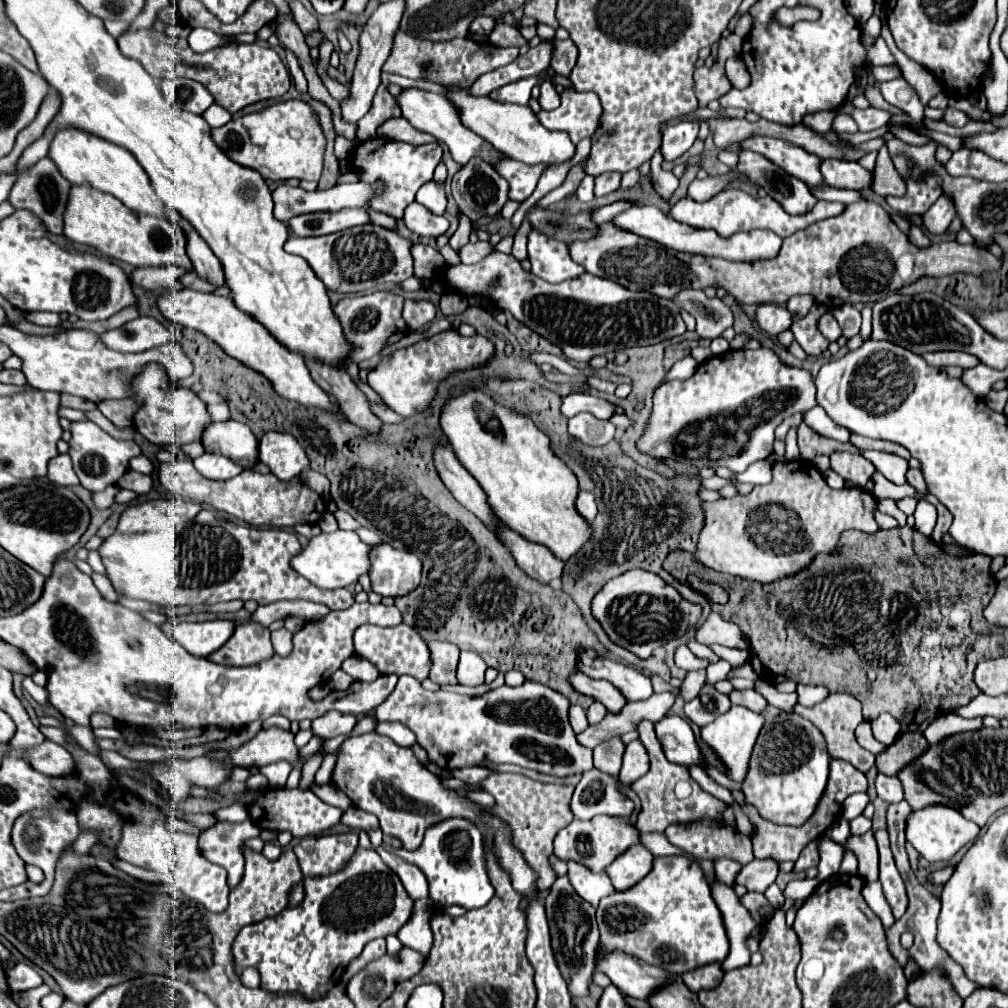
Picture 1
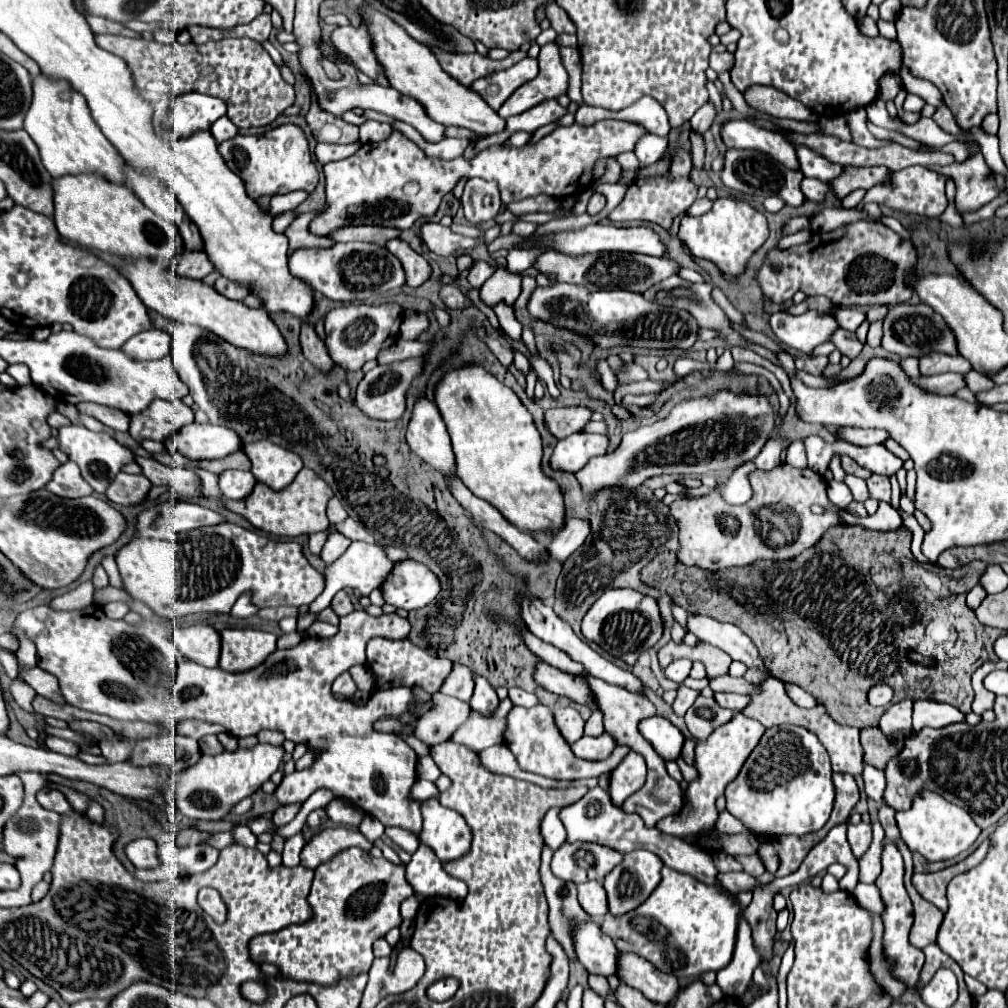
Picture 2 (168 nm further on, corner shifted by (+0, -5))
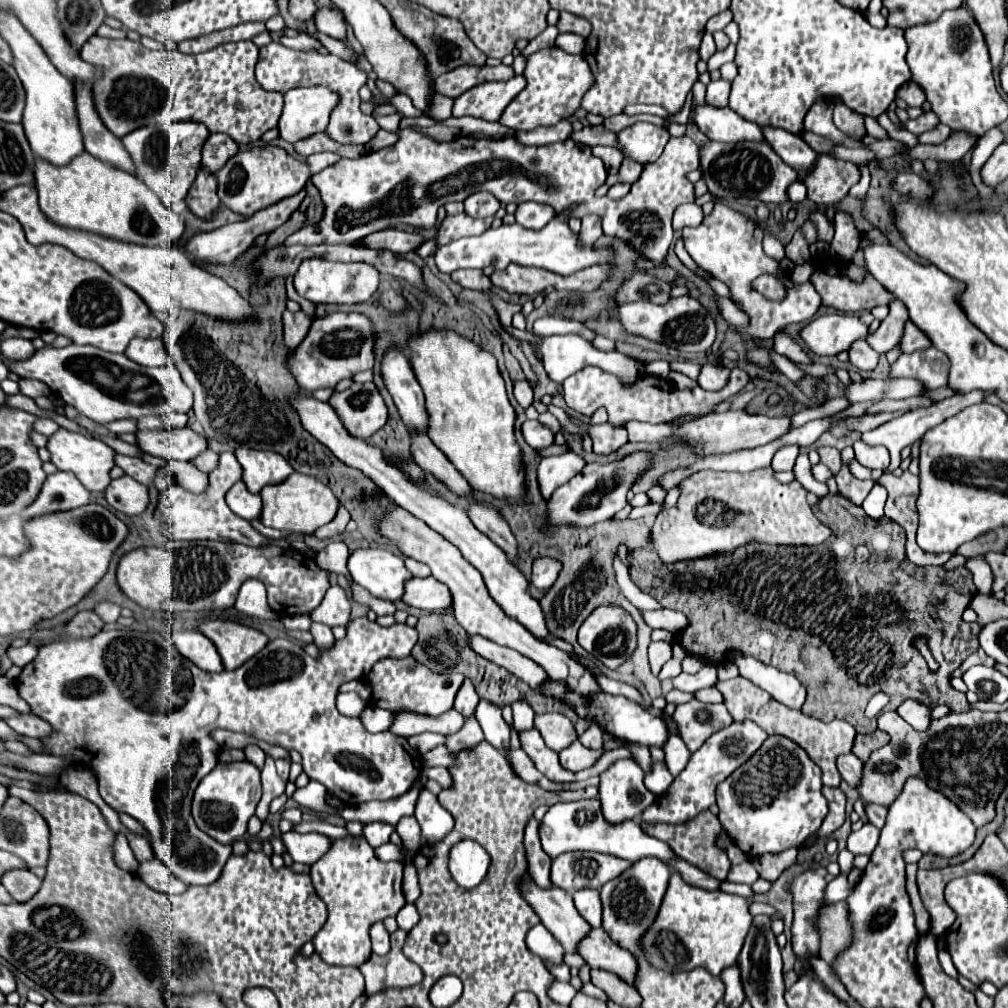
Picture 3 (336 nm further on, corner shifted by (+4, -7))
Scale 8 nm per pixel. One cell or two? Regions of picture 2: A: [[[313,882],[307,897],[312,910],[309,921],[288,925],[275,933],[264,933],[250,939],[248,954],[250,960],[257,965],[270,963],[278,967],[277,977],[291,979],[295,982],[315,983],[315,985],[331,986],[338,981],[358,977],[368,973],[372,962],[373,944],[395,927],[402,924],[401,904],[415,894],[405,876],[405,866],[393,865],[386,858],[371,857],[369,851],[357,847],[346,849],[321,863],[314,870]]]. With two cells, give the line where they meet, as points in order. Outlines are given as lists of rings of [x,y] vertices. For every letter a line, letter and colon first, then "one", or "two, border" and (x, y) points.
A: one

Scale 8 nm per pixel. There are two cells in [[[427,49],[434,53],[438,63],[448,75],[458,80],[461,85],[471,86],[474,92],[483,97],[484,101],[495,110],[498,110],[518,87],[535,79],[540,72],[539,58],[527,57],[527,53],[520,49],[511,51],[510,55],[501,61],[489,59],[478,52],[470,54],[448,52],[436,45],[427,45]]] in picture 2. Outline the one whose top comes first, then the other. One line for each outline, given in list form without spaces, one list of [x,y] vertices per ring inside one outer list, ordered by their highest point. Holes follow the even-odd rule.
[[[427,45],[427,49],[434,53],[438,63],[448,75],[458,80],[459,84],[466,86],[472,86],[474,81],[486,77],[486,75],[506,70],[527,56],[526,52],[517,49],[517,51],[511,51],[506,59],[498,61],[480,55],[478,52],[453,53],[439,49],[436,45]]]
[[[526,56],[506,70],[477,79],[471,88],[483,97],[492,109],[498,110],[518,87],[535,79],[538,72],[540,72],[539,58]]]

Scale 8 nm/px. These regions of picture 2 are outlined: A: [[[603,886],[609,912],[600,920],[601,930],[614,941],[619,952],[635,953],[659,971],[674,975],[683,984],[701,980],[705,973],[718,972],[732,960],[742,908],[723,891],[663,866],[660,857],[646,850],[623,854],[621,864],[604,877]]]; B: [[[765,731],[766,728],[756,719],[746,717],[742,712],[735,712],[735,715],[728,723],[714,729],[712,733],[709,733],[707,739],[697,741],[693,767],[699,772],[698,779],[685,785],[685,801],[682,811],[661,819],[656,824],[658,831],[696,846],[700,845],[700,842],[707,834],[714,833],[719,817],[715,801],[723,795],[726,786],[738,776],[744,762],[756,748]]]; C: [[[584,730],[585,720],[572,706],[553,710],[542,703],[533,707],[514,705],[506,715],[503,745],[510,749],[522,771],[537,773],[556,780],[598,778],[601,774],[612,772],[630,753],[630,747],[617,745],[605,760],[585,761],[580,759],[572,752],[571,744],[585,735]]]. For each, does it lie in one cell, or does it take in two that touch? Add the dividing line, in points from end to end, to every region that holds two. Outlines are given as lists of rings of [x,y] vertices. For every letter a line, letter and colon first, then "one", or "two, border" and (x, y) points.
A: two, border (662, 865), (657, 885), (635, 908), (620, 915), (609, 912)
B: one
C: two, border (553, 710), (554, 724), (570, 744)

